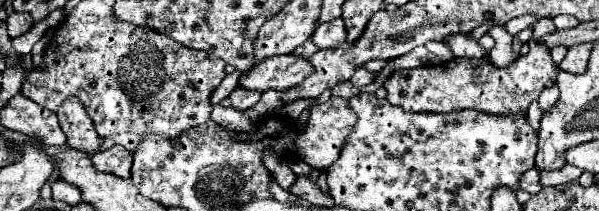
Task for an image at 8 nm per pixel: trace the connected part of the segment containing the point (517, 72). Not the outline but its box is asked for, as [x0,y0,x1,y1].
[383,17,559,115]

